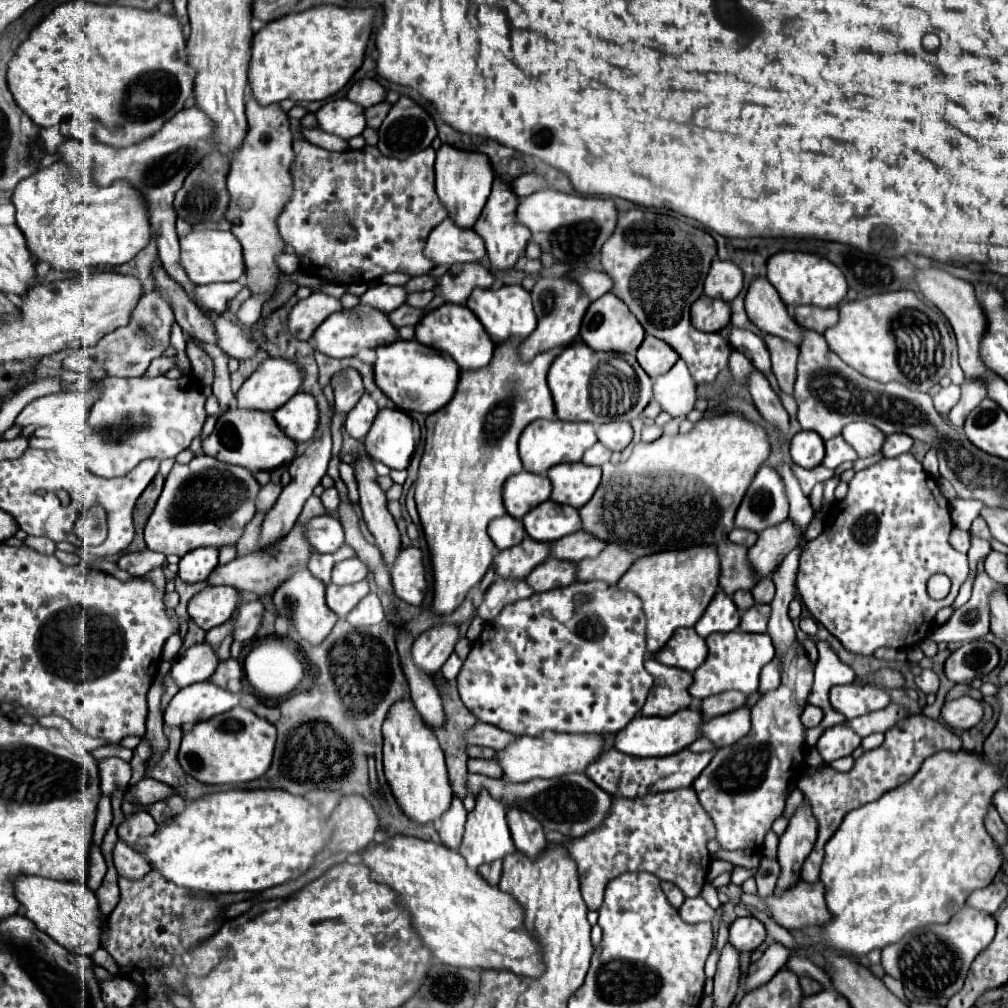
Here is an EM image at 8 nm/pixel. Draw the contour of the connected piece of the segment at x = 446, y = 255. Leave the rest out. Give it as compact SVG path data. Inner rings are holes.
M445 218L427 238L425 256L437 266L457 264L457 262L481 262L485 256L483 240L477 238L475 230L463 230L455 226L451 218Z

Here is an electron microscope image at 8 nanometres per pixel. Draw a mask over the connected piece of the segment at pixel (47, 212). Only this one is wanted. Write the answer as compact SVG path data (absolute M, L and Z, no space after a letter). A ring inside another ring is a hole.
M53 162L47 168L33 172L23 178L15 192L13 204L17 208L17 226L27 238L27 246L37 262L45 260L51 268L61 272L81 272L93 266L119 266L135 258L149 240L151 226L147 226L147 206L143 206L143 198L139 198L139 190L131 190L127 182L113 182L107 188L95 184L91 174L83 174L77 178L65 162Z

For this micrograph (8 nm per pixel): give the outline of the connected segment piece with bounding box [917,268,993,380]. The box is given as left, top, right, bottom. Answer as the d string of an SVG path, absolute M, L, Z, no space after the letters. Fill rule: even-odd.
M937 268L919 270L917 284L919 284L921 292L925 294L925 298L931 300L947 316L949 324L953 326L953 332L957 336L957 346L959 346L959 364L961 364L965 376L967 378L977 376L981 380L989 380L989 376L993 372L987 370L987 366L983 366L983 360L979 358L979 342L983 340L983 334L987 330L987 318L985 318L983 308L979 306L977 298L975 298L975 288L969 282L959 280L943 270L937 270Z

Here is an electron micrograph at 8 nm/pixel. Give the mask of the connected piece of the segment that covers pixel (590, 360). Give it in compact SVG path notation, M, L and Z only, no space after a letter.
M575 342L567 348L561 350L561 354L553 360L551 368L549 368L549 388L553 394L553 402L555 402L555 412L559 420L583 420L583 422L591 422L591 424L603 424L609 420L609 416L597 416L593 412L593 400L591 400L591 378L593 372L599 364L597 354L583 342Z

